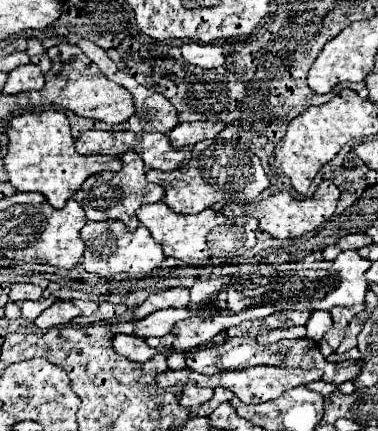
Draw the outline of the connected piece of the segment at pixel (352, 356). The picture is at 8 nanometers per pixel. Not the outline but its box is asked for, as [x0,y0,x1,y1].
[326,347,362,362]

